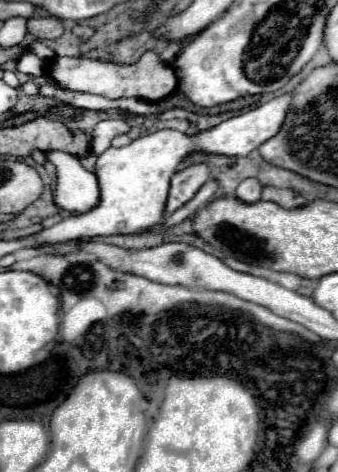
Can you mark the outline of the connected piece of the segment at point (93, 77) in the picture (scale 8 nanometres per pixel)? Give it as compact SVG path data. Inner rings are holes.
M146 51L136 63L122 65L88 57L56 57L50 65L50 77L54 83L68 87L72 91L84 91L94 95L104 95L108 99L138 97L144 101L160 101L178 87L178 77L172 65L166 65L158 53Z

